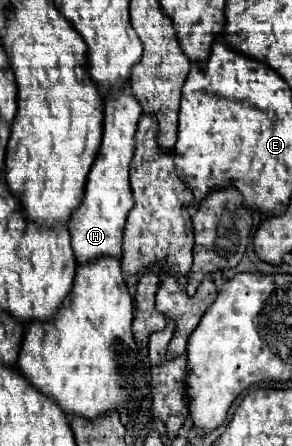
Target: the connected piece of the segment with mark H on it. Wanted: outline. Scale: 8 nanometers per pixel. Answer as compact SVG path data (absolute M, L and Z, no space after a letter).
M112 92L106 98L104 110L104 138L100 152L92 164L92 170L86 180L86 194L82 206L72 214L68 232L72 236L72 250L76 262L90 264L98 258L122 258L122 236L126 216L132 210L132 190L128 182L128 168L136 148L136 124L142 114L142 106L128 92Z

